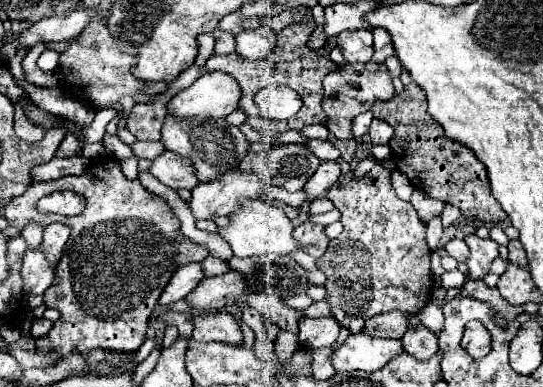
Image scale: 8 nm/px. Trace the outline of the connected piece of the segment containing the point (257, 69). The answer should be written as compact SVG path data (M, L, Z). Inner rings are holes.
M308 17L300 23L292 23L288 25L286 29L282 29L278 33L278 45L274 49L274 53L268 57L268 59L262 59L262 61L246 61L242 59L238 53L230 53L230 55L212 55L206 65L204 65L204 71L210 73L210 71L224 71L228 73L230 77L234 77L242 89L242 97L240 97L240 111L244 111L248 115L246 123L256 129L258 133L262 133L262 141L268 143L270 147L278 147L280 141L278 141L278 135L282 131L288 131L288 129L304 129L306 125L326 125L326 113L322 111L322 79L326 77L326 73L330 71L336 71L338 65L332 61L332 59L326 59L322 55L318 55L314 49L308 47L308 39L310 35L314 33L316 29L316 21L314 17ZM270 83L282 83L282 85L290 85L302 99L302 109L290 117L288 121L268 121L264 117L260 117L256 113L256 107L254 107L254 95L256 91L260 91L262 87L270 85Z

